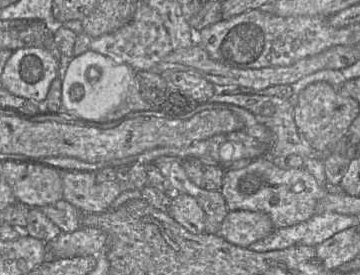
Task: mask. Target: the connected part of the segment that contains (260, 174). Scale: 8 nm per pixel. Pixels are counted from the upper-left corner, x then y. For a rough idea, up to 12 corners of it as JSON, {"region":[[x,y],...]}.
{"region":[[269,157],[225,170],[228,211],[264,212],[275,229],[311,218],[326,189]]}

